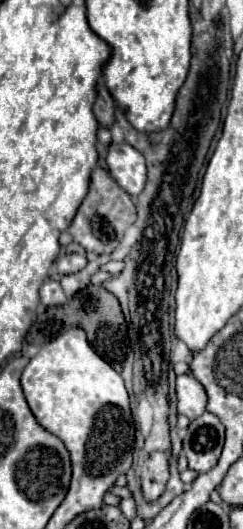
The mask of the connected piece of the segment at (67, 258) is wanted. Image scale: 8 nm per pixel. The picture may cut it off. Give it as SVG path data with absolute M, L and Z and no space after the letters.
M80 251L80 253L66 253L66 255L62 255L62 257L56 261L56 267L58 267L58 273L60 273L60 275L76 273L76 271L80 271L84 265L86 265L86 253L84 253L84 251Z

